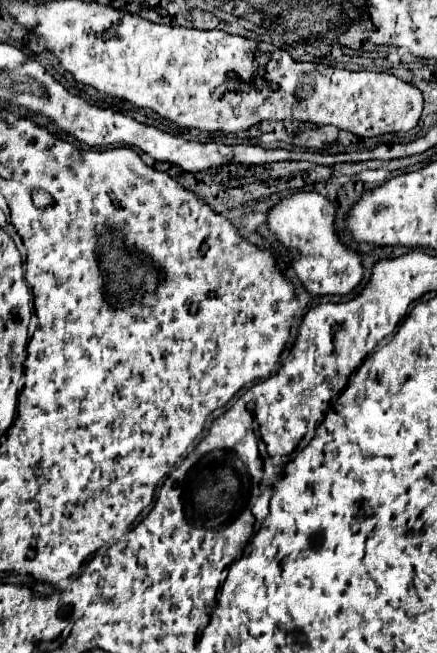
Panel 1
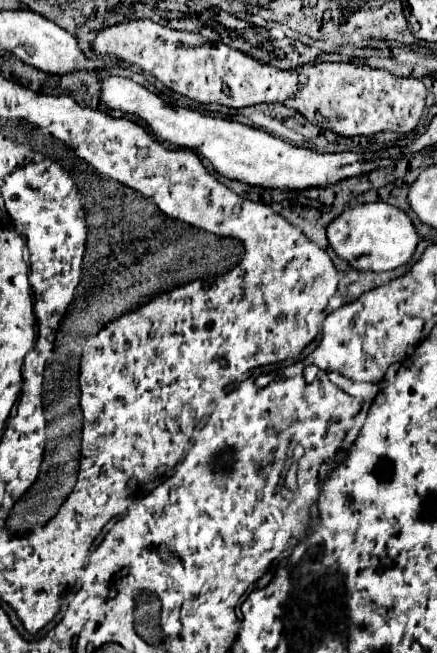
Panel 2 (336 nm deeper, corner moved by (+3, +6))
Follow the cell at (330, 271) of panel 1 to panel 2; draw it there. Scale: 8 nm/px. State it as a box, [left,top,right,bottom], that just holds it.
[328,202,420,270]

